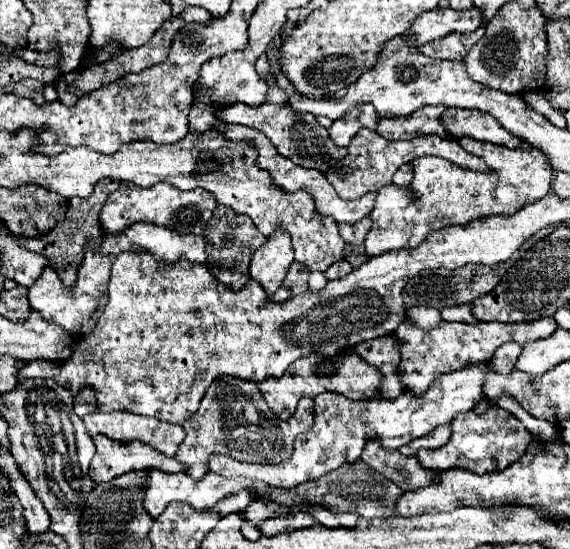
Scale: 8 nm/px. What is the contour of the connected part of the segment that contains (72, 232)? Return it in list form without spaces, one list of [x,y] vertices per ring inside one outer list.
[[[102,179],[102,181],[96,185],[94,193],[92,193],[88,199],[78,199],[78,197],[70,199],[72,205],[70,205],[70,209],[68,209],[68,215],[66,215],[64,223],[56,225],[54,231],[50,231],[46,237],[34,237],[34,239],[18,237],[18,243],[20,243],[20,245],[26,245],[28,249],[34,249],[34,251],[42,253],[44,257],[48,257],[50,263],[52,263],[52,267],[58,269],[62,281],[66,281],[66,285],[72,287],[72,285],[76,283],[76,271],[78,271],[78,267],[80,267],[80,263],[82,263],[82,257],[84,257],[82,247],[84,247],[84,243],[86,243],[88,239],[90,239],[90,241],[100,241],[102,229],[100,229],[98,215],[100,215],[104,203],[106,203],[110,191],[118,189],[118,185],[120,185],[120,183],[118,183],[116,179]]]

